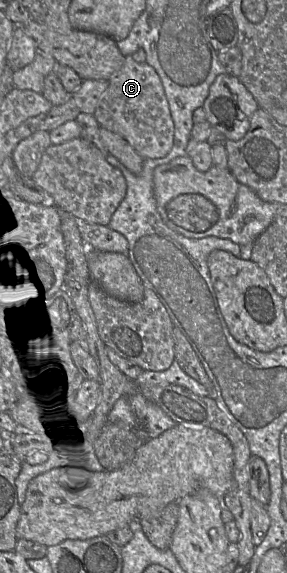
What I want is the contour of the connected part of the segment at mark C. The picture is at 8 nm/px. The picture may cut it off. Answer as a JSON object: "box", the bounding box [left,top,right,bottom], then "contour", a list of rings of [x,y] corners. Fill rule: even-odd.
{"box":[93,55,174,159],"contour":[[[130,55],[124,57],[122,67],[108,80],[108,87],[101,96],[93,117],[101,128],[121,136],[143,159],[162,158],[172,147],[174,125],[160,78],[151,66],[145,62],[135,62]]]}

